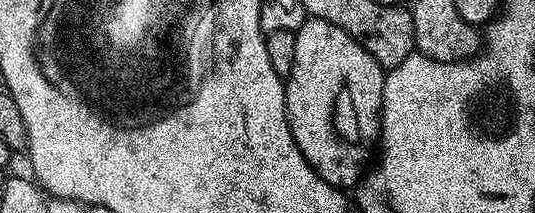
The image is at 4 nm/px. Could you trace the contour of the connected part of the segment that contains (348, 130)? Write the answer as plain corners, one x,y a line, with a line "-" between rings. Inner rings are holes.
313,17
305,21
295,34
294,71
290,71
284,87
288,126
294,135
294,143
298,143
302,155
310,167
318,171
320,178
335,189
348,191
352,184
353,188
365,176
380,139
380,108
386,70
370,51
346,35
342,27
334,27
334,23

